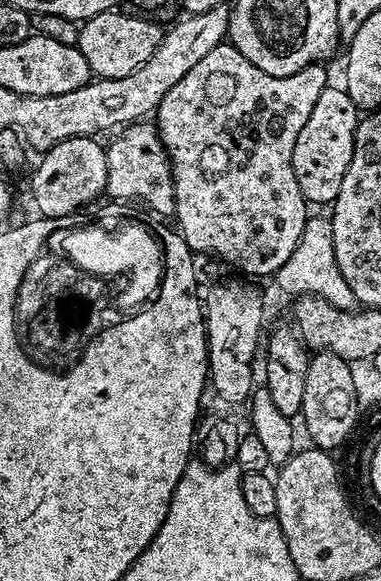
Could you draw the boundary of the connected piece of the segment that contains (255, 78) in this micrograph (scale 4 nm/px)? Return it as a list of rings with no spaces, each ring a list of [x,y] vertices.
[[[226,42],[215,46],[215,50],[211,50],[211,54],[206,54],[197,65],[191,66],[191,70],[187,70],[187,74],[183,78],[179,78],[179,82],[175,82],[175,86],[171,86],[171,90],[167,90],[163,102],[159,102],[155,113],[155,127],[161,136],[165,153],[169,155],[169,169],[173,175],[173,216],[175,221],[177,220],[175,228],[187,242],[190,252],[194,254],[202,252],[205,256],[218,256],[223,263],[238,268],[241,271],[238,273],[249,278],[255,278],[253,276],[272,277],[294,253],[295,246],[299,245],[299,240],[303,237],[304,226],[311,217],[311,208],[305,195],[299,190],[299,182],[295,182],[291,154],[295,150],[295,138],[299,138],[299,130],[303,130],[307,118],[311,118],[311,110],[315,110],[315,102],[319,102],[319,94],[323,94],[323,90],[330,83],[329,76],[325,73],[325,66],[321,62],[308,64],[303,70],[290,76],[267,74],[263,70],[259,70],[259,66],[255,66],[255,62],[247,62],[247,58],[243,58],[243,54],[239,54],[237,48]]]

